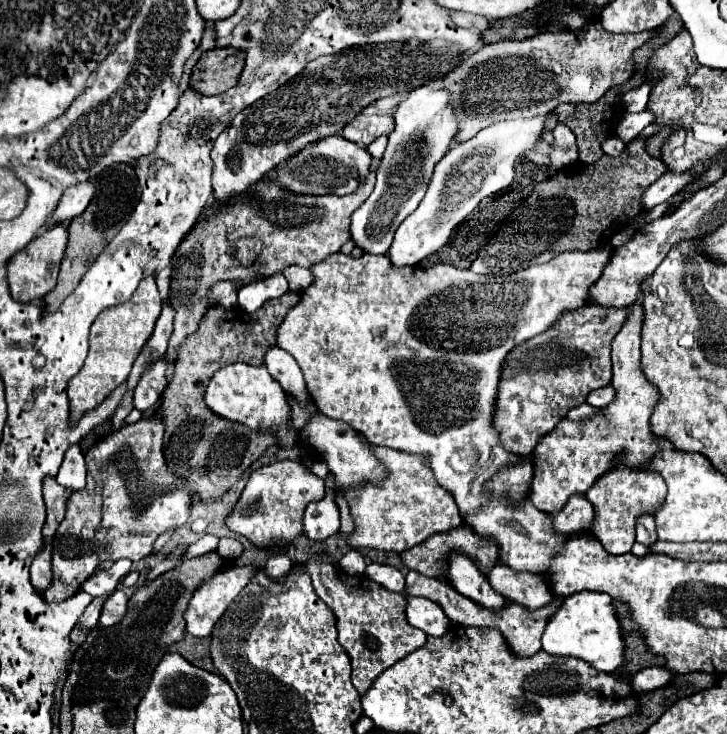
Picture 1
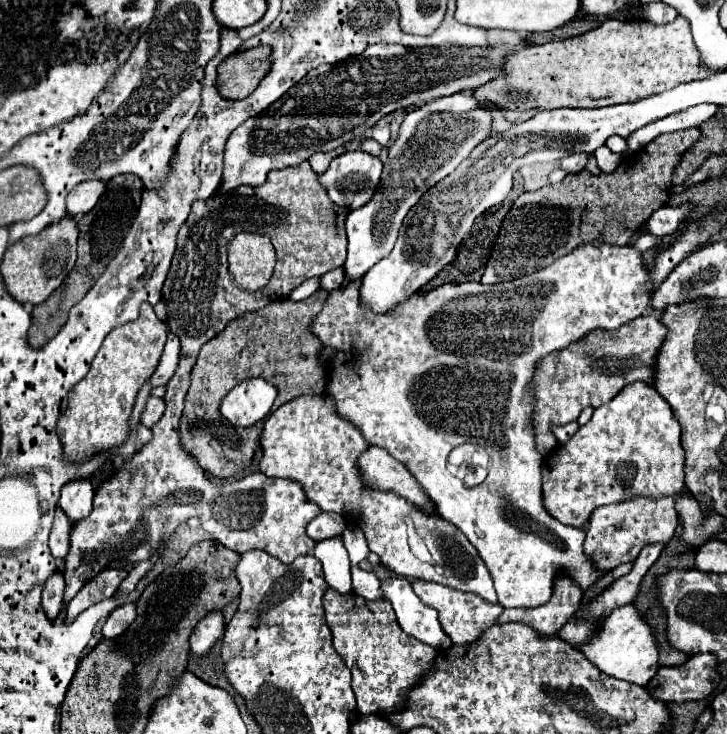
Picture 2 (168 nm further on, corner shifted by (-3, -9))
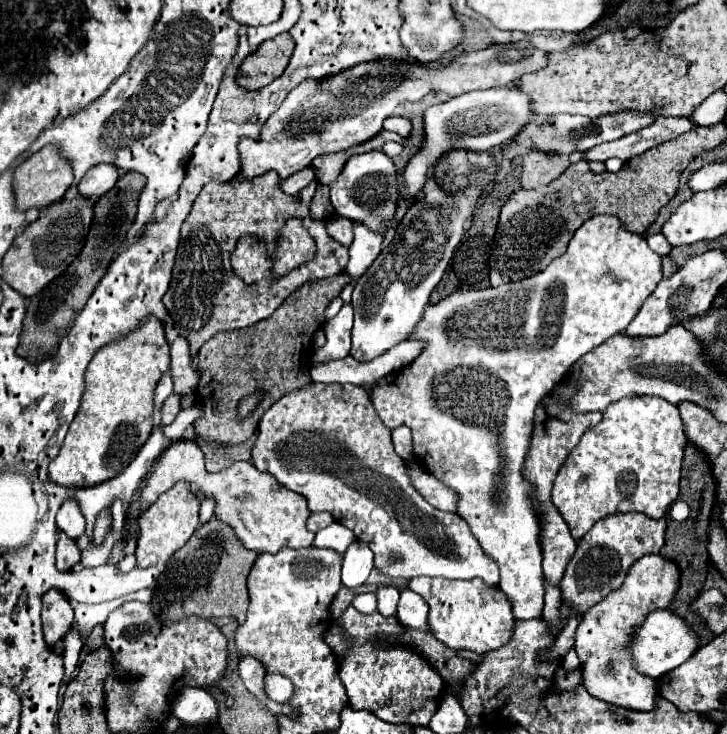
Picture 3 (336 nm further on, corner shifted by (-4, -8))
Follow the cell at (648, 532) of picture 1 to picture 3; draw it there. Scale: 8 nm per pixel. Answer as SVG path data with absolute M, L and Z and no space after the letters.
M648 554L632 564L624 584L616 592L608 594L602 602L598 602L580 618L580 626L575 633L574 650L582 660L582 682L590 696L638 712L650 712L656 708L656 682L646 674L638 674L638 670L632 666L630 640L638 626L644 622L644 616L648 616L656 608L666 610L672 604L678 586L678 566L672 560L662 558L660 554Z

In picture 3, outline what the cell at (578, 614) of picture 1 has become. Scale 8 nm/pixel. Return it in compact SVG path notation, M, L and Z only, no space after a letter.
M654 610L648 614L644 624L636 630L636 636L632 638L634 666L642 674L658 678L684 664L698 650L698 646L700 646L700 636L692 630L692 626L686 620L682 620L670 610Z

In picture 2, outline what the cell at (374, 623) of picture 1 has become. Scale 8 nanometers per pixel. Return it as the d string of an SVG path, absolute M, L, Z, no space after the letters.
M329 587L323 595L323 607L327 625L333 633L335 651L343 657L353 675L353 691L359 713L385 715L399 711L397 707L401 707L403 695L431 667L437 651L417 639L411 639L405 631L399 631L395 611L387 599L369 601L353 591L339 595L339 591Z

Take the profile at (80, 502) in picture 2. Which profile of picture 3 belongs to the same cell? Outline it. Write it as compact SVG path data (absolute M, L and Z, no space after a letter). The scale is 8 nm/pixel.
M66 500L62 504L62 508L58 510L58 516L56 516L56 526L60 532L64 532L72 540L78 540L84 534L86 520L84 520L80 508L76 506L76 502Z

